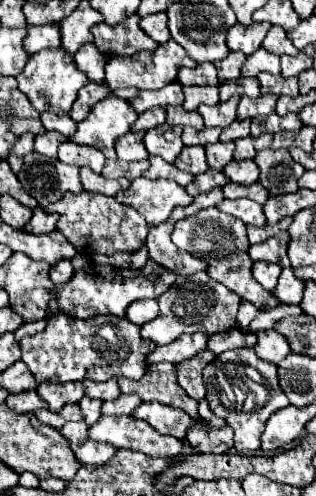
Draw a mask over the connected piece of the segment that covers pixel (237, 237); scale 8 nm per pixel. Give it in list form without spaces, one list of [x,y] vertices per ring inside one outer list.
[[[216,207],[202,209],[200,213],[196,213],[192,217],[186,217],[186,219],[182,219],[174,225],[172,243],[178,249],[188,251],[194,257],[206,261],[208,263],[206,273],[212,279],[216,279],[218,283],[232,289],[240,299],[250,301],[260,311],[274,309],[276,305],[280,305],[280,301],[270,291],[260,289],[260,285],[256,285],[256,279],[252,277],[252,259],[248,255],[250,243],[248,243],[248,237],[246,237],[246,225],[240,219],[236,219],[232,215],[226,215],[226,213],[218,211]]]

